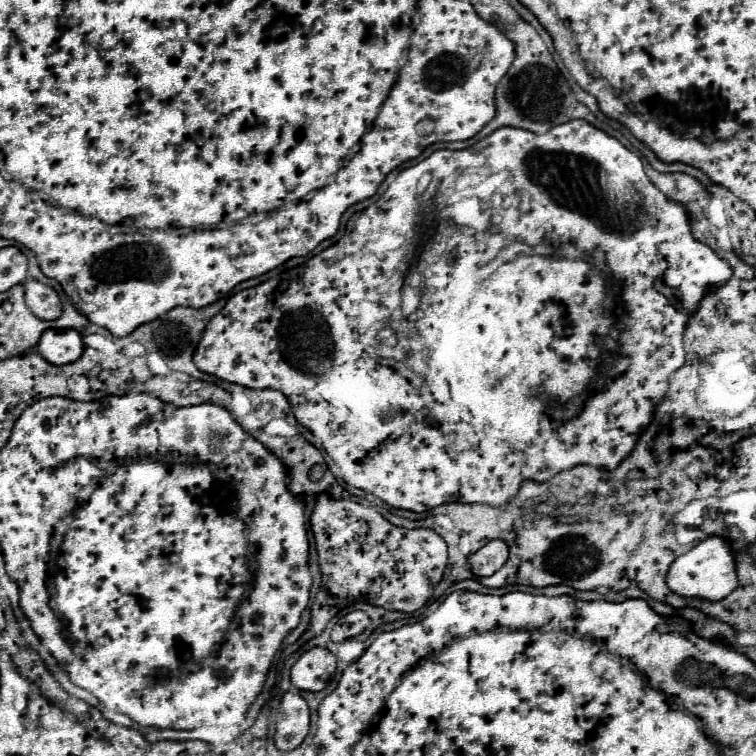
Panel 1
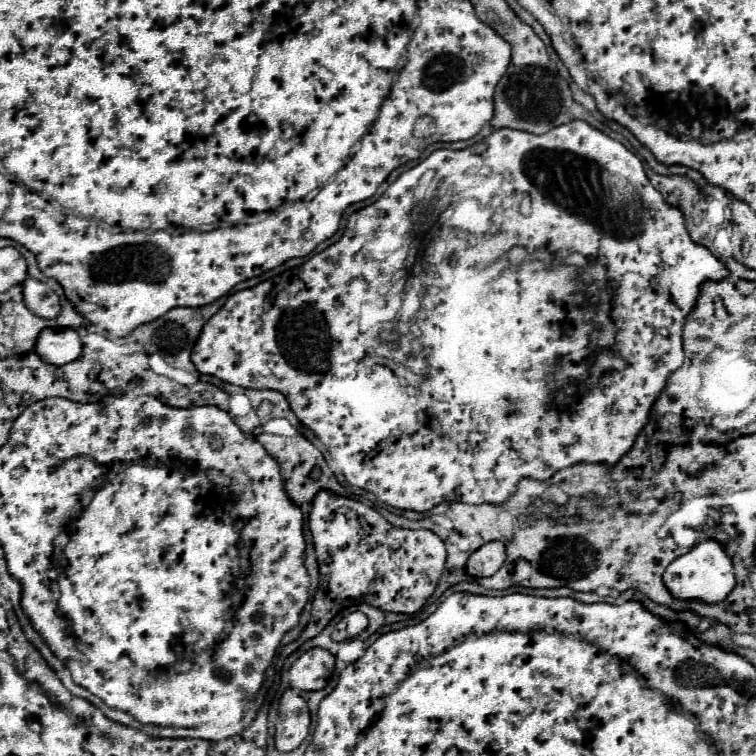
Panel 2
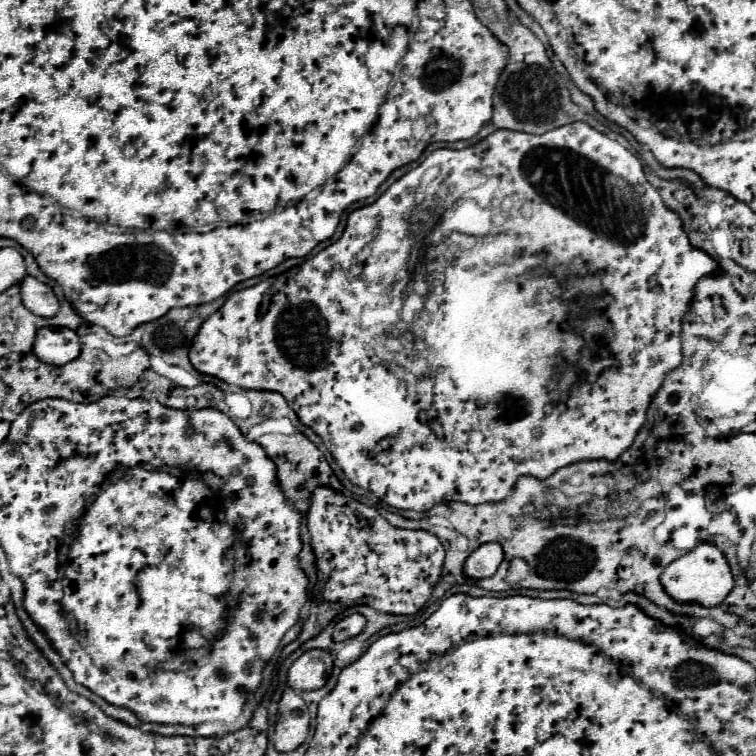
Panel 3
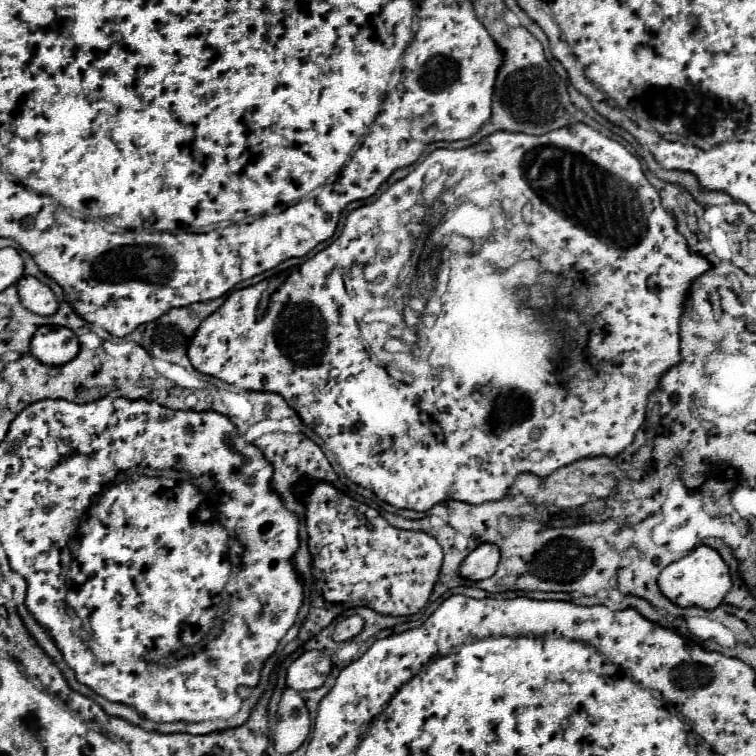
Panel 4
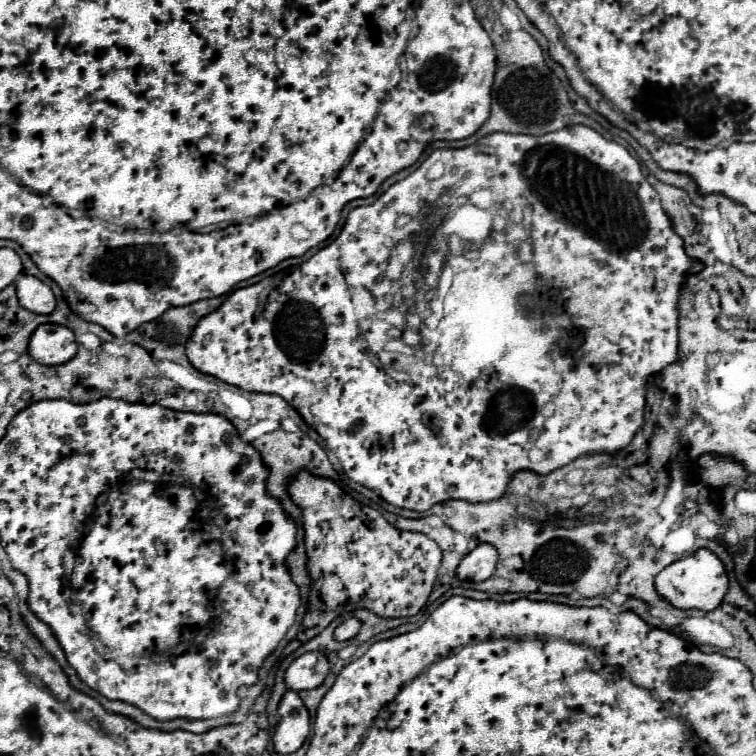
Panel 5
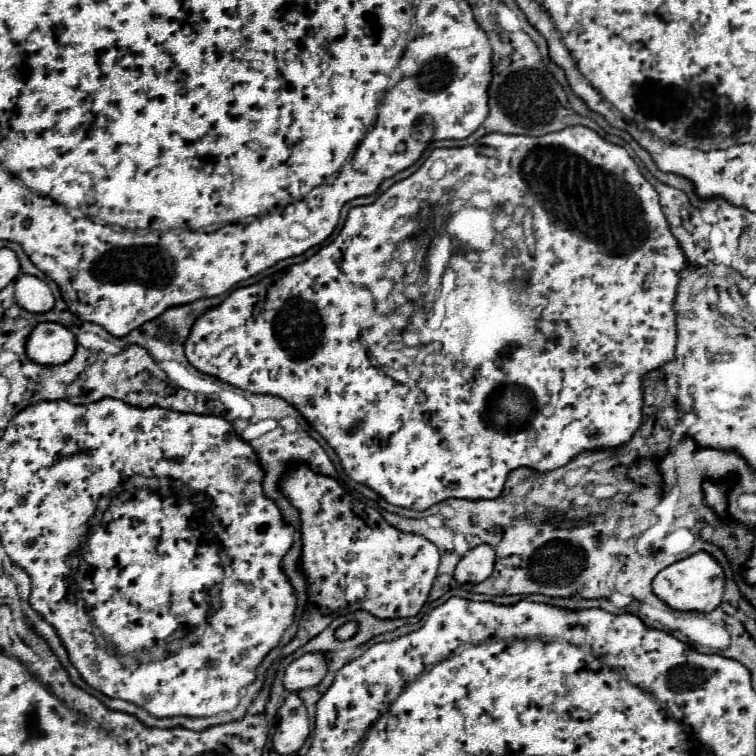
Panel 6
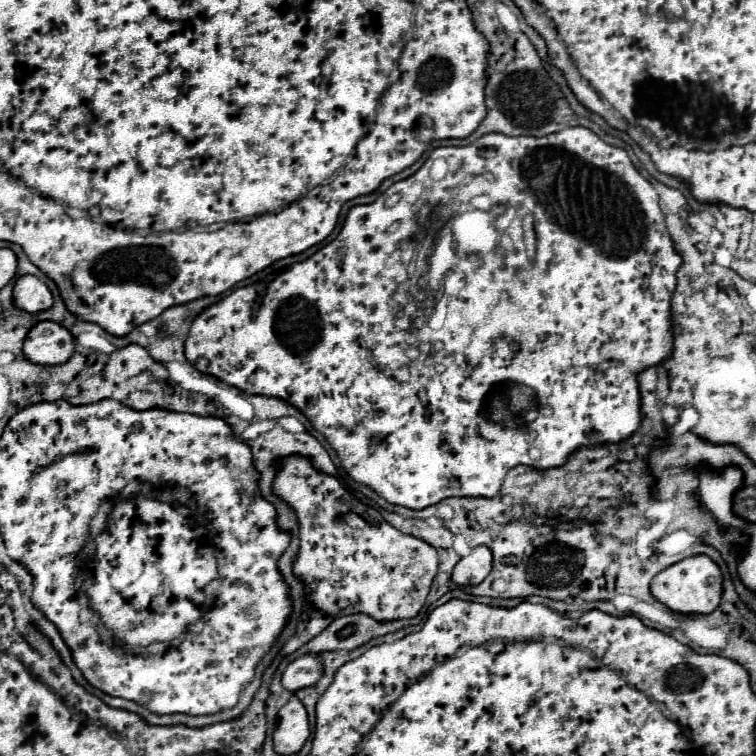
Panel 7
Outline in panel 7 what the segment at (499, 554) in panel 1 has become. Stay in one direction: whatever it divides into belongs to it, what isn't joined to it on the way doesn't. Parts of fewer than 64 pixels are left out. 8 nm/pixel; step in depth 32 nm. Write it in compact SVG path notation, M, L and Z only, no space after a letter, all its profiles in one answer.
M476 546L468 556L464 556L452 572L456 586L478 586L492 570L492 554L486 546Z

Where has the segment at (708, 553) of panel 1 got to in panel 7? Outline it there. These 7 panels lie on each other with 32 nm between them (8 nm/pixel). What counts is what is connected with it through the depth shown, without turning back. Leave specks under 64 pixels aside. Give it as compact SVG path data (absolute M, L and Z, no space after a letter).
M692 556L662 570L650 582L652 596L678 614L710 614L716 610L722 598L722 574L720 568L706 556Z

